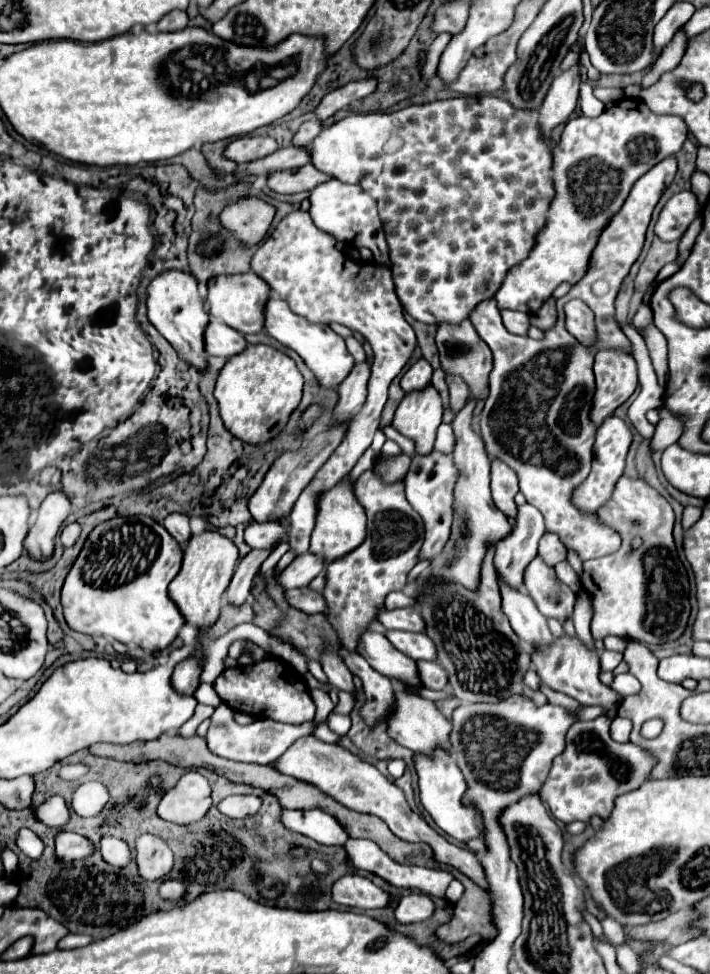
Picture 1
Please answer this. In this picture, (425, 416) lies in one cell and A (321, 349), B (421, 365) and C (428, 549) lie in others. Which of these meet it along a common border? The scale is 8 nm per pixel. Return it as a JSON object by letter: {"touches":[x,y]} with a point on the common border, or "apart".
{"A":"apart","B":{"touches":[418,389]},"C":{"touches":[425,453]}}

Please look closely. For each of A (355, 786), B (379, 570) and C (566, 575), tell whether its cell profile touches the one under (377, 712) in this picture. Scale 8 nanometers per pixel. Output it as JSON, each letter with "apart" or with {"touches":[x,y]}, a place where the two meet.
{"A":"apart","B":{"touches":[347,648]},"C":"apart"}

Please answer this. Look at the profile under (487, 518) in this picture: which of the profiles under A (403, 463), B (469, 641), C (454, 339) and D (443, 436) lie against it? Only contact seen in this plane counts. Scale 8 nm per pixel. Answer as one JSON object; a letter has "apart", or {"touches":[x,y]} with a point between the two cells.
{"A":"apart","B":{"touches":[478,575]},"C":{"touches":[475,406]},"D":{"touches":[453,436]}}

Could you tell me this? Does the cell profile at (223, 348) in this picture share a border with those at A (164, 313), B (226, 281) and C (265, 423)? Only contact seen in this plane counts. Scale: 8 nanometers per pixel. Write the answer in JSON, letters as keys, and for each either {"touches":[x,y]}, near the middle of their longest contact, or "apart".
{"A":{"touches":[203,337]},"B":{"touches":[228,326]},"C":{"touches":[237,353]}}

